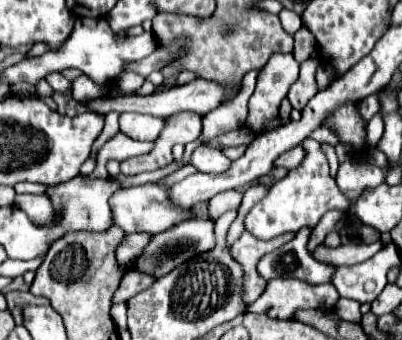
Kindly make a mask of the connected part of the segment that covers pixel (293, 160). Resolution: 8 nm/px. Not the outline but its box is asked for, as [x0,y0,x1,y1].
[273,146,303,170]

